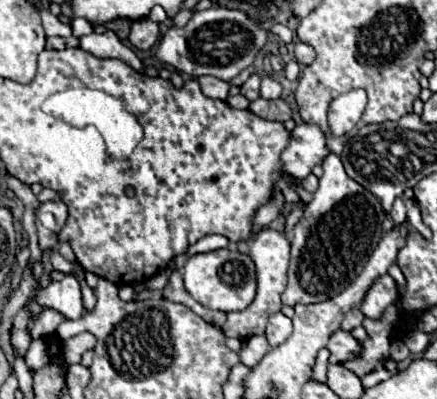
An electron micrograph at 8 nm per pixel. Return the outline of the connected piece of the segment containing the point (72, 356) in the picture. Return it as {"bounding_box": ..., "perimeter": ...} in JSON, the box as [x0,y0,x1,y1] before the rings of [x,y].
{"bounding_box":[63,333,97,363],"perimeter":[[[79,333],[79,335],[71,337],[69,341],[63,341],[63,355],[65,355],[67,363],[79,363],[81,355],[95,347],[95,341],[97,339],[91,333]]]}

